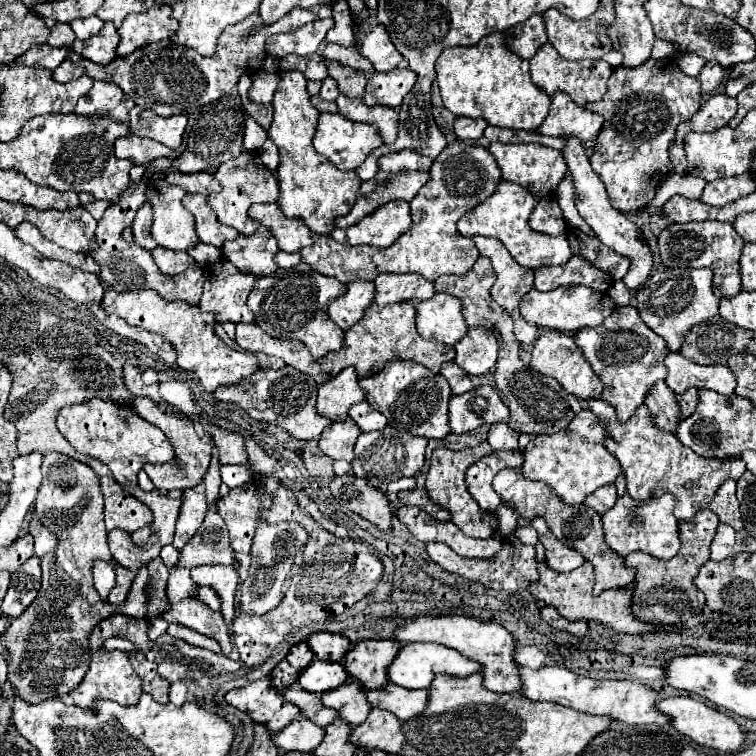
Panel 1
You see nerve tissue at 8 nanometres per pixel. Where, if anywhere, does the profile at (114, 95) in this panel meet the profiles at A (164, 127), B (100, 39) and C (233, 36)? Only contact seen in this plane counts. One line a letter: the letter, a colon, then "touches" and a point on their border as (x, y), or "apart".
A: touches (129, 116)
B: apart
C: touches (118, 87)

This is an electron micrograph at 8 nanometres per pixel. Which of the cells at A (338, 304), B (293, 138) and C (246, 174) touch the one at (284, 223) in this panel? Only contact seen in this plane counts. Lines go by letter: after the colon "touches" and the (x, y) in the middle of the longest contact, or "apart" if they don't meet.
A: apart
B: touches (293, 217)
C: touches (255, 203)

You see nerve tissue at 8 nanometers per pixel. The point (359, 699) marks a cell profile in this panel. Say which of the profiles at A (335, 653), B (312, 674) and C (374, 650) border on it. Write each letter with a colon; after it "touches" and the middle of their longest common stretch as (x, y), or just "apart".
A: apart
B: touches (335, 687)
C: touches (360, 683)

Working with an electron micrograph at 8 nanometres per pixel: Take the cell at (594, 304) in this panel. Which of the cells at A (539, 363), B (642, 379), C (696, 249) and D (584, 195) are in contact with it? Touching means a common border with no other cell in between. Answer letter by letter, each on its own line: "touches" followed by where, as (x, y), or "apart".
A: touches (556, 330)
B: touches (595, 325)
C: apart
D: apart

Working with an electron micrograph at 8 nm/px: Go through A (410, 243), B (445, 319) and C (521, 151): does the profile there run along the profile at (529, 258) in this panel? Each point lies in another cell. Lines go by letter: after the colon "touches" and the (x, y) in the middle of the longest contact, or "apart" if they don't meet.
A: touches (471, 209)
B: apart
C: touches (523, 186)

